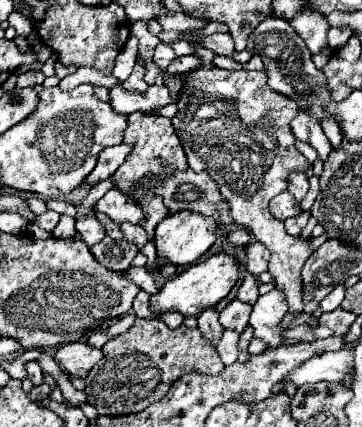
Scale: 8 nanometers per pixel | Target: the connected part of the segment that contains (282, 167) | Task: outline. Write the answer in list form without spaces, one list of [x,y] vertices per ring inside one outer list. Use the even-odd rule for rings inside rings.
[[[207,21],[201,29],[183,31],[183,37],[193,47],[193,55],[201,59],[201,67],[181,75],[183,89],[175,101],[179,111],[171,119],[171,125],[181,139],[189,167],[209,173],[219,183],[223,197],[231,205],[233,221],[251,229],[255,239],[269,249],[269,275],[275,279],[275,287],[285,293],[289,311],[299,313],[303,311],[299,269],[313,251],[307,241],[289,235],[283,221],[275,219],[267,209],[271,197],[287,189],[287,177],[293,171],[305,173],[309,169],[309,161],[295,147],[295,135],[289,127],[299,109],[291,99],[267,87],[263,71],[227,71],[215,67],[215,53],[203,45],[203,37],[217,32],[228,33],[229,30],[223,23]],[[199,69],[217,73],[197,75]]]

